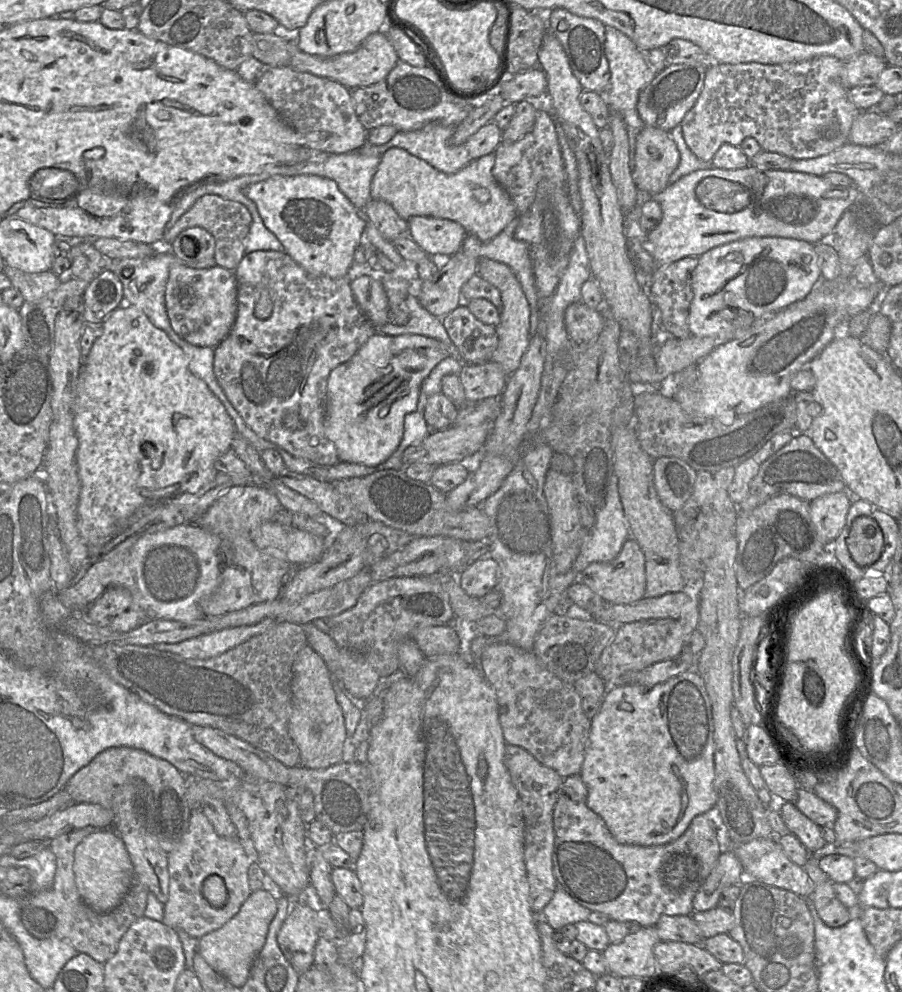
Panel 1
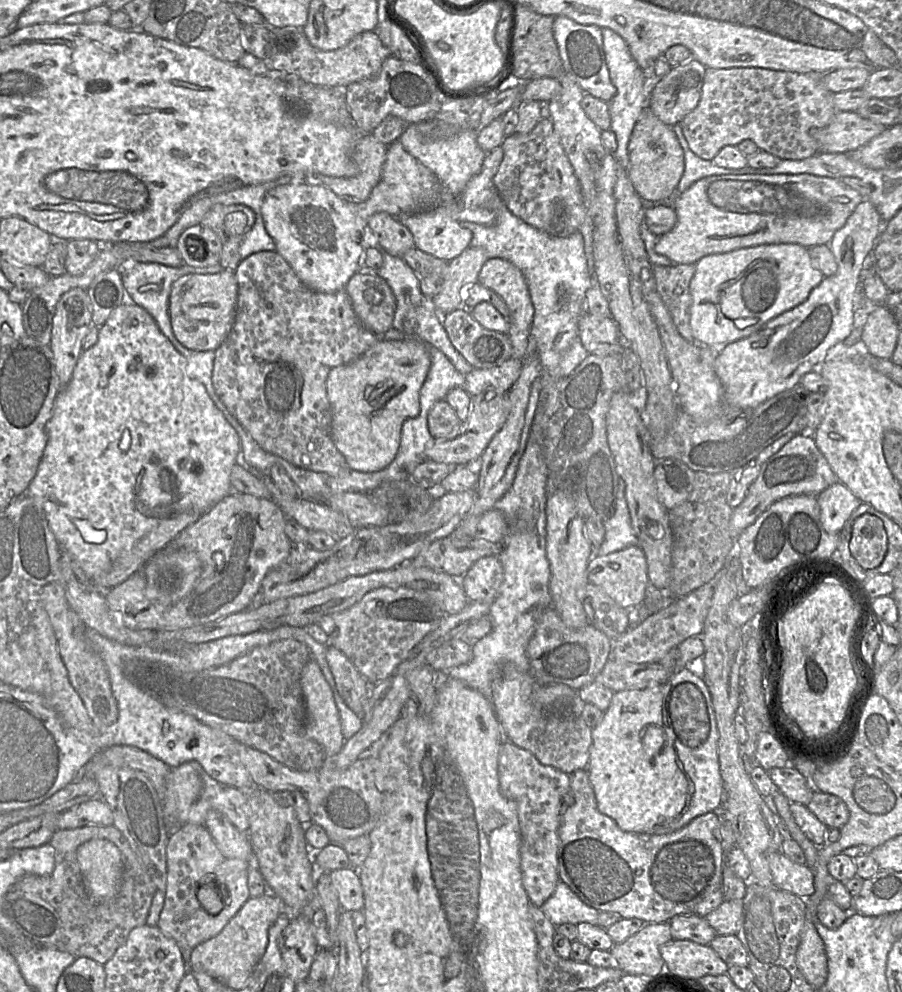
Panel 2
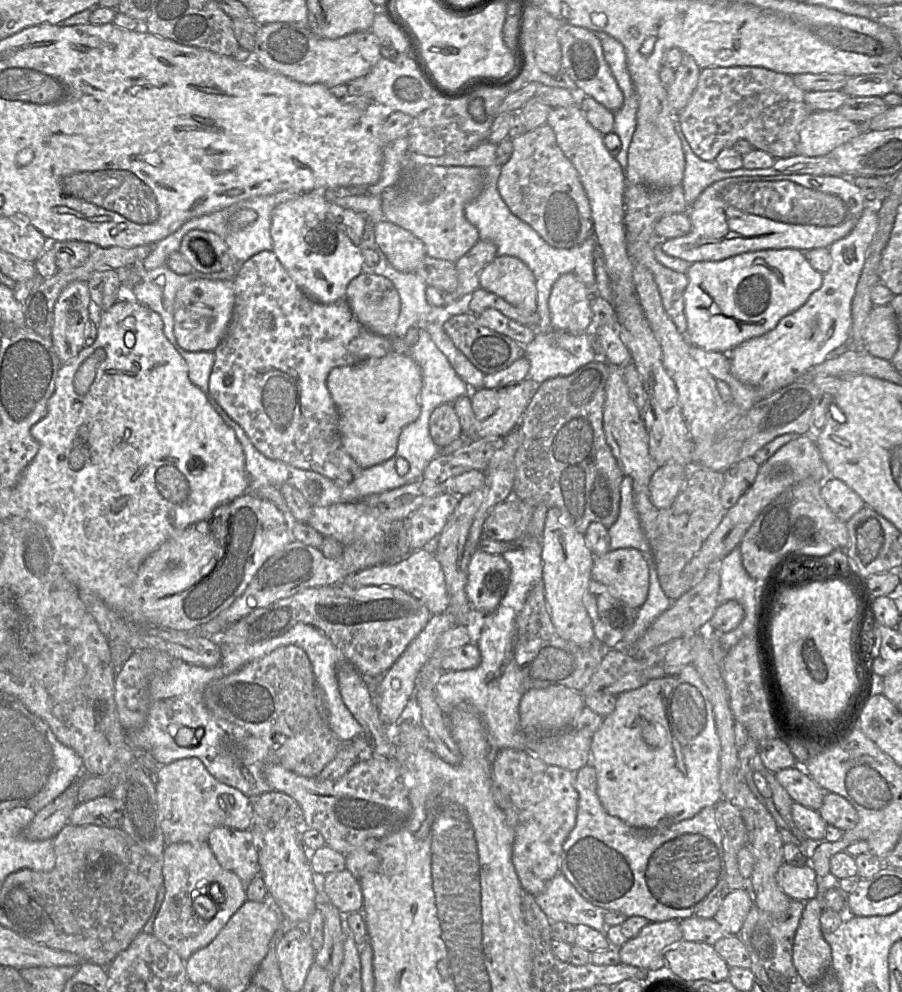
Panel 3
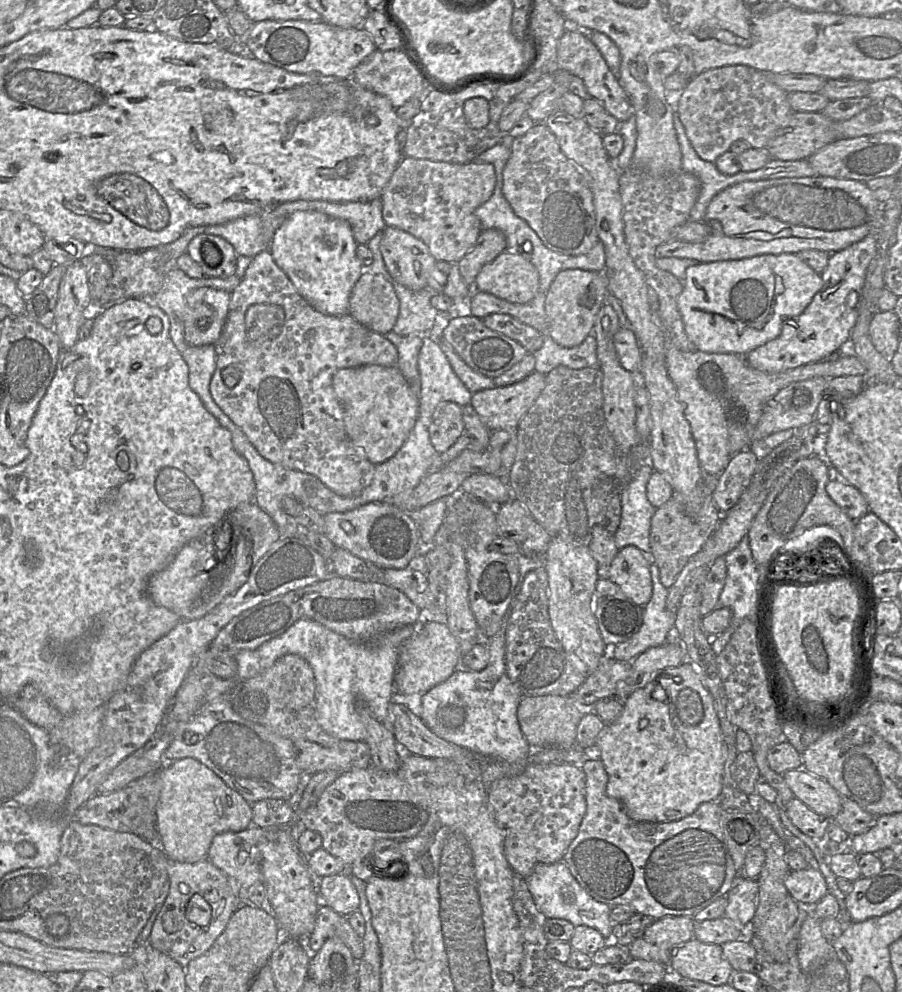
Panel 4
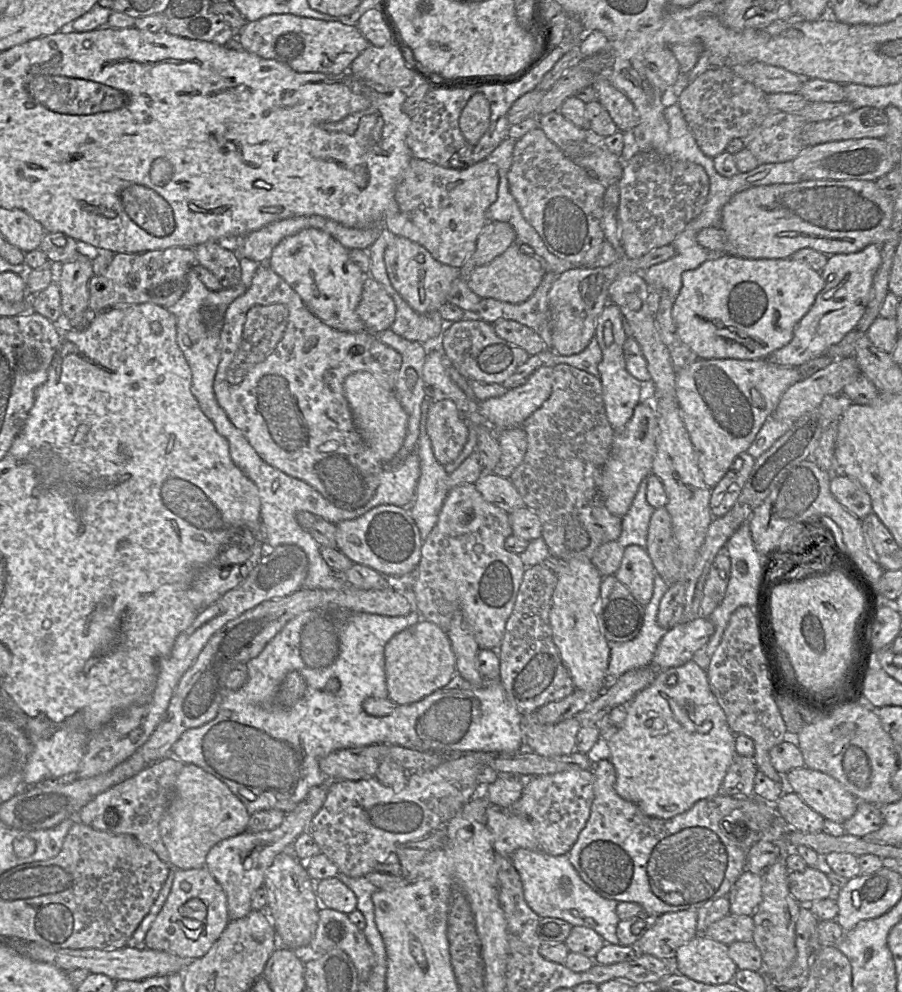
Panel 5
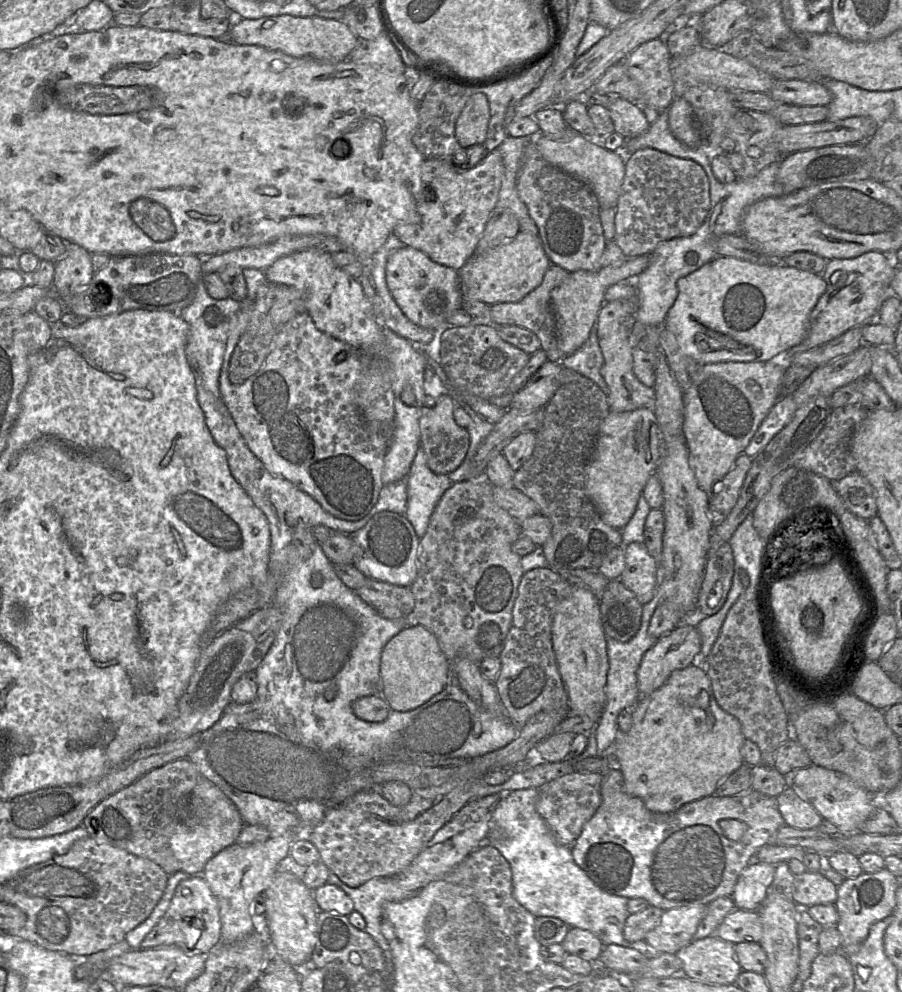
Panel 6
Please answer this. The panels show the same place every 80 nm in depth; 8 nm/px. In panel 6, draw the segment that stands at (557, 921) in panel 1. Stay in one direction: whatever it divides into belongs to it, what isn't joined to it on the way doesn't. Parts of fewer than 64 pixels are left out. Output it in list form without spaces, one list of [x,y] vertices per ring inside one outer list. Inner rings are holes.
[[[537,788],[501,791],[503,798],[496,804],[492,814],[493,827],[489,830],[490,846],[498,849],[511,866],[513,895],[535,917],[556,917],[570,927],[588,930],[595,934],[604,946],[617,944],[634,948],[643,954],[652,951],[645,941],[631,943],[623,936],[623,927],[630,913],[628,898],[608,894],[598,888],[574,861],[571,846],[559,843],[545,820],[536,811]]]

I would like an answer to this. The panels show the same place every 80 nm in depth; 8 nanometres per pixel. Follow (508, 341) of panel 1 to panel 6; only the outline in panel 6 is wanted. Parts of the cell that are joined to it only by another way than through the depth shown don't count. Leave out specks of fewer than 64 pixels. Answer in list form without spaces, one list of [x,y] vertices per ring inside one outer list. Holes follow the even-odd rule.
[[[519,231],[510,241],[485,253],[474,253],[458,271],[463,299],[488,305],[518,302],[537,288],[552,265],[538,235]]]

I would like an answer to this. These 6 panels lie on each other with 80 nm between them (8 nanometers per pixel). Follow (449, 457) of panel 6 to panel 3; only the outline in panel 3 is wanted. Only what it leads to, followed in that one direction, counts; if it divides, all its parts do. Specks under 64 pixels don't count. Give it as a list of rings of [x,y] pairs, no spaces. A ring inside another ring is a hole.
[[[442,404],[432,412],[429,418],[429,431],[440,449],[462,436],[459,418],[451,404]]]

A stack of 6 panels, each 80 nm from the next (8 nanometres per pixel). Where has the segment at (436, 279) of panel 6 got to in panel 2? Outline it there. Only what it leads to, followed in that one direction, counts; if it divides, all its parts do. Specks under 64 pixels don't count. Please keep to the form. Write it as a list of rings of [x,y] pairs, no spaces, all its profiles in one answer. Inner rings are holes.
[[[378,212],[368,219],[368,227],[380,246],[393,256],[403,254],[415,247],[411,231],[396,216],[386,212]]]

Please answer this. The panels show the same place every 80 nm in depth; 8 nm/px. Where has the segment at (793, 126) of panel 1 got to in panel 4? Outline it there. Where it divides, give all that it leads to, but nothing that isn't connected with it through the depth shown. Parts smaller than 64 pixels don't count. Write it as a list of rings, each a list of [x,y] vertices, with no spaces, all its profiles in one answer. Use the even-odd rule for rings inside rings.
[[[745,65],[714,68],[695,75],[675,97],[675,112],[698,156],[712,163],[737,140],[745,140],[752,148],[766,149],[769,141],[794,113],[787,92],[774,84],[766,72]]]

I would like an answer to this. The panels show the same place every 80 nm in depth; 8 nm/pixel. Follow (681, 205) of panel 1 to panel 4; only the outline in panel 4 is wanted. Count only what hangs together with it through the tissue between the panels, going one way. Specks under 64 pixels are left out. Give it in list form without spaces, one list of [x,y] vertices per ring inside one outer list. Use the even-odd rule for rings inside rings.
[[[810,176],[804,178],[777,178],[770,180],[745,181],[724,189],[712,199],[707,208],[703,220],[703,222],[710,229],[710,234],[704,241],[699,243],[690,243],[674,239],[671,240],[670,242],[659,245],[655,250],[655,257],[687,258],[687,259],[696,260],[698,263],[709,263],[709,262],[726,261],[726,260],[740,260],[764,254],[773,254],[773,255],[779,255],[783,253],[797,254],[805,250],[820,250],[831,254],[833,252],[843,250],[848,246],[861,241],[869,234],[874,234],[877,239],[877,232],[879,232],[881,228],[881,208],[882,204],[878,200],[876,200],[872,191],[868,188],[866,183],[853,179],[842,179],[842,178],[833,178],[825,176]]]

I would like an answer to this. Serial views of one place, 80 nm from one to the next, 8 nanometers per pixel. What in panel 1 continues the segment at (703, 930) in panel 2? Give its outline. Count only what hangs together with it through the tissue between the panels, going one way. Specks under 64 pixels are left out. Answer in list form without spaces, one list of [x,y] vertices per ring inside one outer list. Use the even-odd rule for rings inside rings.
[[[662,915],[655,925],[660,942],[702,944],[701,932],[692,915]]]

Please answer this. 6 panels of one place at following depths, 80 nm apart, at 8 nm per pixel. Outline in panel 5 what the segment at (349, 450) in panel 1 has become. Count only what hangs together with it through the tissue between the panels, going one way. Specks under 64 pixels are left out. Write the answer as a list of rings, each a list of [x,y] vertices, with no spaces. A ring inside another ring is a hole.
[[[356,372],[345,379],[344,394],[364,442],[383,463],[391,461],[403,446],[408,425],[408,416],[395,391],[382,386],[369,372]]]

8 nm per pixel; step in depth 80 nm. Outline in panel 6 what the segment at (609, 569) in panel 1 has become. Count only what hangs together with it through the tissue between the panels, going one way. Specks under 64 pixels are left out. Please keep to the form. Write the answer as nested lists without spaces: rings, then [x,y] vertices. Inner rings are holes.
[[[644,542],[625,546],[625,568],[620,580],[642,604],[650,602],[657,584],[658,564],[648,553]]]

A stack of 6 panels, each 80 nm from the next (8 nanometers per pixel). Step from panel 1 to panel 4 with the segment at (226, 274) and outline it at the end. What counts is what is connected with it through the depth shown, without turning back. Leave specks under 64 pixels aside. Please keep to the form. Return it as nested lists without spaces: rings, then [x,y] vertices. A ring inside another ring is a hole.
[[[199,287],[185,298],[183,337],[190,346],[214,345],[223,330],[231,293]]]

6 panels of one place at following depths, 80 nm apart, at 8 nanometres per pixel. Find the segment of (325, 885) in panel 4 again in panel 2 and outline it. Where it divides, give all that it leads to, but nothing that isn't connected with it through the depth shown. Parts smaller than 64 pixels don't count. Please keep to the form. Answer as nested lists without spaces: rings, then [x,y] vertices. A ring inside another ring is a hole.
[[[351,867],[329,872],[329,878],[334,886],[339,904],[346,911],[362,911],[364,897],[358,872]]]

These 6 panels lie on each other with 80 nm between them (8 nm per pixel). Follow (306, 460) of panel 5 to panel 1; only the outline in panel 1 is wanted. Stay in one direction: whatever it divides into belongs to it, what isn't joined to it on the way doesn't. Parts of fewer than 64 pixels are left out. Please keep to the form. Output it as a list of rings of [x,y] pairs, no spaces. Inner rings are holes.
[[[257,250],[243,256],[234,270],[237,282],[237,312],[236,319],[230,333],[214,348],[214,374],[217,382],[223,389],[226,397],[240,414],[247,426],[261,438],[283,448],[291,455],[309,460],[318,465],[333,465],[340,461],[337,449],[331,442],[324,429],[326,417],[326,389],[329,373],[338,365],[349,360],[359,348],[376,332],[375,326],[363,314],[355,301],[351,290],[350,280],[345,278],[331,278],[328,276],[315,276],[306,272],[287,253],[273,250]],[[262,291],[267,291],[272,301],[272,310],[267,318],[258,318],[255,315],[256,304]],[[294,413],[298,416],[299,426],[290,428],[283,422],[284,415]]]

